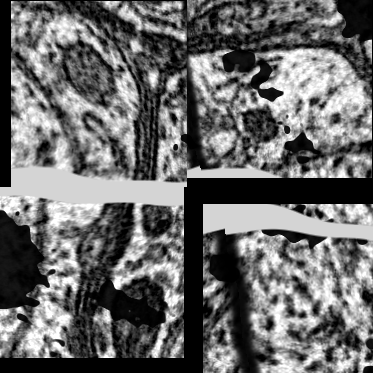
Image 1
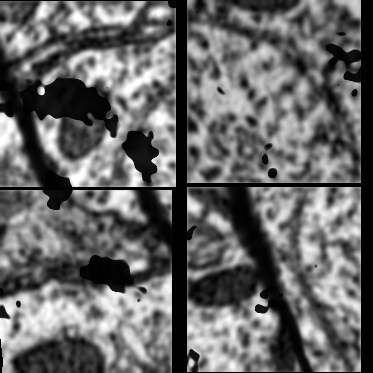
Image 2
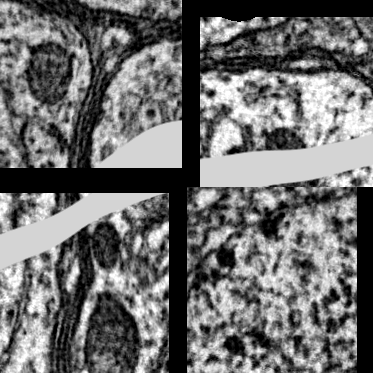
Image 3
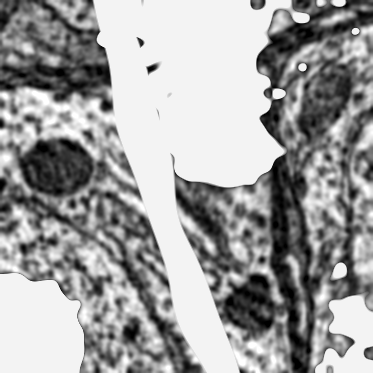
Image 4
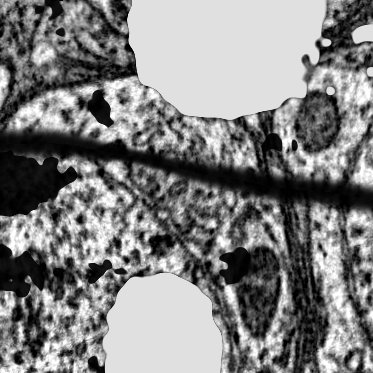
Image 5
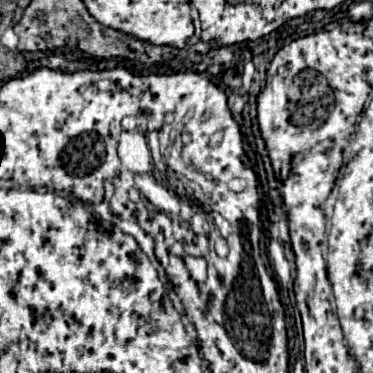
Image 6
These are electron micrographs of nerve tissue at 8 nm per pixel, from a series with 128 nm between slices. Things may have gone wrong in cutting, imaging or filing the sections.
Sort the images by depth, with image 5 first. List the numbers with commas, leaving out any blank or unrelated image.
5, 1, 3, 6, 4, 2

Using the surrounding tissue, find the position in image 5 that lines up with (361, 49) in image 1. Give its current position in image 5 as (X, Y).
(0, 104)

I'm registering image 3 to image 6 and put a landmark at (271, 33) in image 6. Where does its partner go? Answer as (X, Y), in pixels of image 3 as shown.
(92, 11)

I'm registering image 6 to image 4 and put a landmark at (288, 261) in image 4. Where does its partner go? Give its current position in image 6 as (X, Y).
(271, 257)

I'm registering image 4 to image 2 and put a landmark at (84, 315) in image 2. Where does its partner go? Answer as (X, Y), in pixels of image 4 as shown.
(67, 125)

